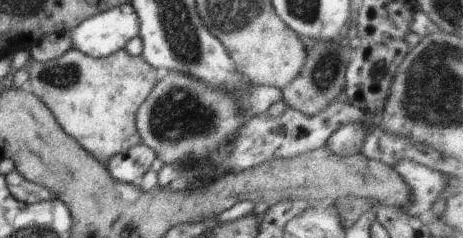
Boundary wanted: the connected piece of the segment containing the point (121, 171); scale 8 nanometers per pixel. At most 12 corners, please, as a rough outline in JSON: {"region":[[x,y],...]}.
{"region":[[144,143],[105,165],[116,181],[140,183],[155,152]]}

